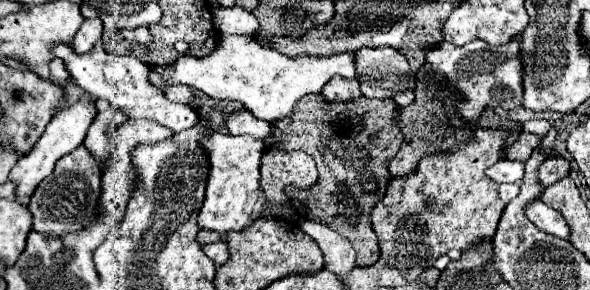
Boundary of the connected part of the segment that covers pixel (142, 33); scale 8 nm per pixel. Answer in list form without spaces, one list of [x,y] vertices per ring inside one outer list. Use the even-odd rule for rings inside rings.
[[[140,26],[140,28],[134,28],[134,30],[124,28],[122,36],[128,38],[130,42],[136,42],[136,44],[150,44],[150,40],[152,40],[152,36],[150,36],[150,32],[148,32],[146,26]]]

